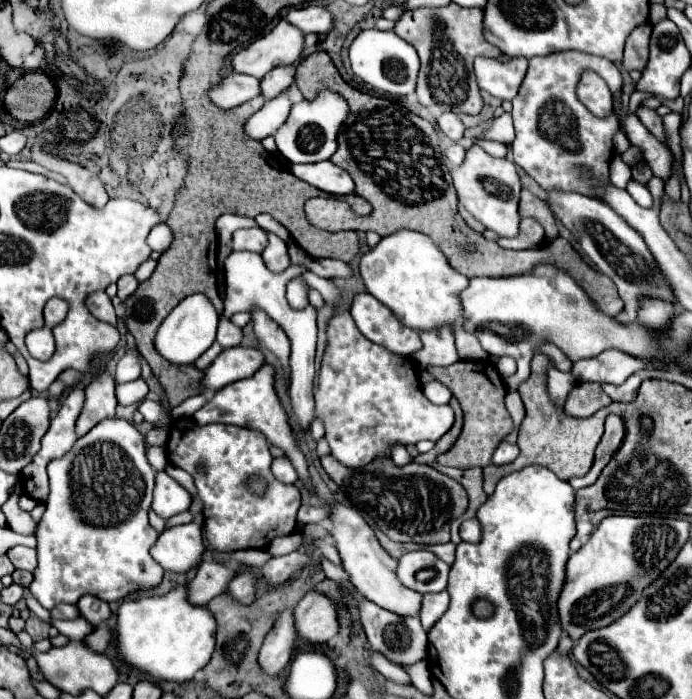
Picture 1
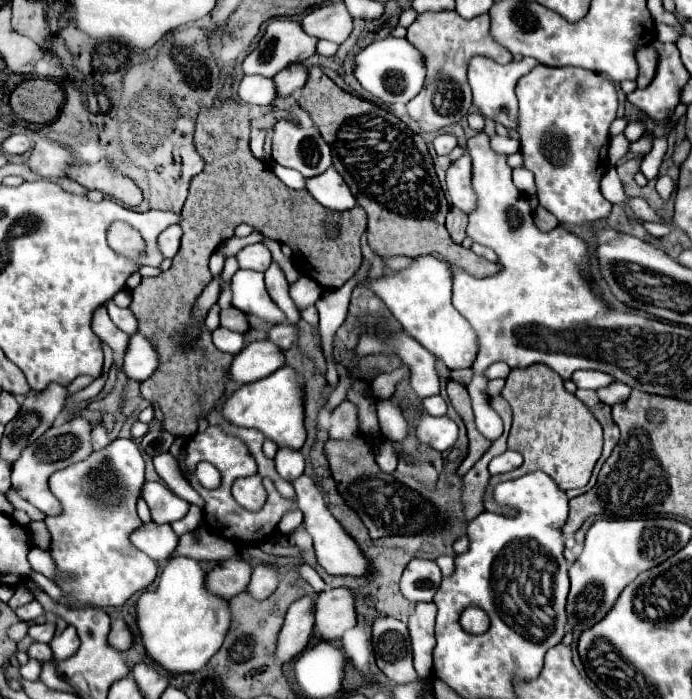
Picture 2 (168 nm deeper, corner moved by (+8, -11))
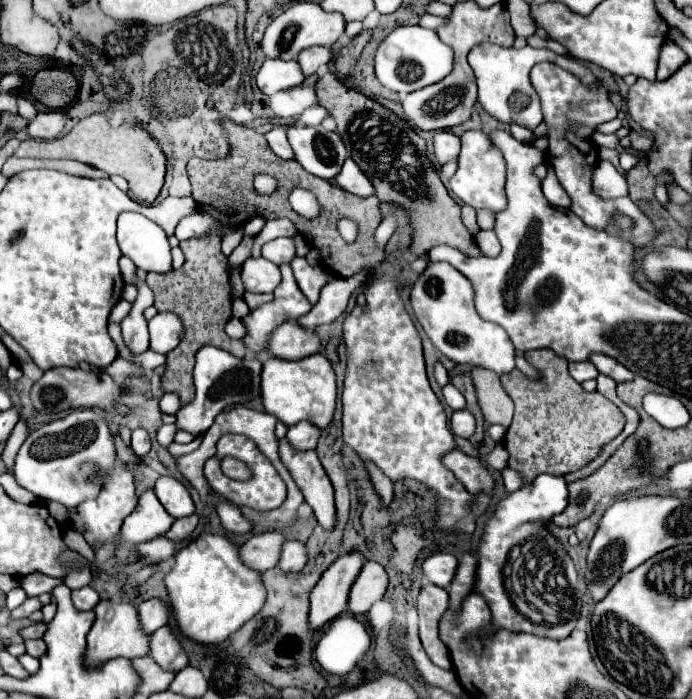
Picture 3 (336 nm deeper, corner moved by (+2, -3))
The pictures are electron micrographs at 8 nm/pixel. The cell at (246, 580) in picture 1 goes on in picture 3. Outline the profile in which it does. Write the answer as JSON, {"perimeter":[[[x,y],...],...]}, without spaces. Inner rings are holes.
{"perimeter":[[[289,540],[281,548],[281,556],[279,556],[277,568],[283,570],[283,572],[301,572],[303,566],[305,566],[305,562],[307,562],[305,544]]]}

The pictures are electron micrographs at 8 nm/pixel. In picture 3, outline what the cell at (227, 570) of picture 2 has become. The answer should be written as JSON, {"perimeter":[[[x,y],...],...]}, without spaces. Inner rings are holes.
{"perimeter":[[[275,532],[253,536],[241,546],[239,550],[241,560],[245,566],[253,568],[255,572],[265,572],[277,564],[283,542],[285,538]]]}

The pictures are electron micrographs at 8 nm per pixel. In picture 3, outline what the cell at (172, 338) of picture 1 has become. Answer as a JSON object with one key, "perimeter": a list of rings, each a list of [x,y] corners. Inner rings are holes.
{"perimeter":[[[243,238],[243,242],[231,252],[231,256],[227,258],[227,262],[229,262],[229,270],[233,268],[233,266],[239,266],[239,264],[243,264],[247,258],[249,258],[249,250],[251,250],[251,244],[253,244],[253,238]]]}

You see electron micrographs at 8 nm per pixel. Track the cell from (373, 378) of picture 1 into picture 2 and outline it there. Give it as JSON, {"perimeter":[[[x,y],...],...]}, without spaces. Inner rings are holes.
{"perimeter":[[[429,414],[421,416],[419,424],[417,424],[417,436],[423,444],[429,444],[431,448],[445,452],[449,448],[453,448],[455,440],[457,440],[459,428],[457,424],[449,418],[449,416],[441,416],[441,418],[433,418]]]}

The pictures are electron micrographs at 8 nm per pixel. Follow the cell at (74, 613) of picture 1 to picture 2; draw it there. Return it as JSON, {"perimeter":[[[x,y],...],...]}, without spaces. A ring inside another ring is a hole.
{"perimeter":[[[53,620],[45,622],[45,624],[31,624],[29,628],[29,636],[35,640],[35,642],[51,642],[55,634],[55,624]]]}

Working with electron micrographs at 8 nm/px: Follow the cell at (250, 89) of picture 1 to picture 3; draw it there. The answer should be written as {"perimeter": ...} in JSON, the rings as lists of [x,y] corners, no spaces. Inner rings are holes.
{"perimeter":[[[265,60],[261,70],[257,72],[257,88],[263,94],[275,94],[279,90],[295,88],[305,80],[297,60]]]}

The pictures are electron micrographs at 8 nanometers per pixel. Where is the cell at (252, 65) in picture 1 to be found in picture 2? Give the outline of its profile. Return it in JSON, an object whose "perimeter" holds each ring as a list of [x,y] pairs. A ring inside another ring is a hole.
{"perimeter":[[[273,20],[267,26],[265,36],[259,40],[257,48],[245,58],[243,72],[245,74],[261,74],[261,76],[273,78],[277,72],[281,72],[281,68],[287,68],[289,64],[303,62],[309,56],[313,56],[315,54],[315,48],[317,48],[317,42],[319,42],[319,38],[309,36],[303,30],[301,22],[297,22],[297,20]]]}

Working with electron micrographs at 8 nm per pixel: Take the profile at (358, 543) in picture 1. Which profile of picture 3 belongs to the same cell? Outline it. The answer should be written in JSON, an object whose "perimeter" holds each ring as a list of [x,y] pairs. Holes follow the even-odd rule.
{"perimeter":[[[279,440],[279,456],[285,468],[291,472],[299,490],[305,496],[305,502],[313,508],[319,526],[325,532],[335,528],[335,498],[329,476],[325,474],[315,450],[295,452],[287,440]]]}

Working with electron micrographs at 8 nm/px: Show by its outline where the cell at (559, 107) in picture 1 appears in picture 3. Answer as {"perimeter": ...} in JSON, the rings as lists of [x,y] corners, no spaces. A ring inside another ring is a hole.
{"perimeter":[[[541,62],[535,64],[535,68],[531,70],[531,84],[539,94],[543,122],[547,124],[547,138],[549,138],[547,162],[553,166],[559,184],[565,188],[565,192],[571,198],[571,206],[569,206],[571,212],[575,212],[591,228],[599,228],[603,232],[611,232],[613,236],[639,242],[639,246],[649,244],[655,238],[655,228],[651,220],[629,198],[601,198],[593,192],[591,180],[599,164],[599,148],[589,138],[581,138],[575,132],[577,126],[587,126],[595,130],[599,124],[617,118],[617,108],[609,100],[609,88],[605,86],[605,82],[599,80],[595,86],[587,86],[575,74],[559,68],[557,64]],[[617,212],[631,218],[633,226],[621,230],[613,220]]]}

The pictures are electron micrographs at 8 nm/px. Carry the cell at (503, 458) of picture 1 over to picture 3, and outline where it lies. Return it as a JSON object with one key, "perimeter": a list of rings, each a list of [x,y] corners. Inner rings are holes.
{"perimeter":[[[497,444],[493,450],[489,450],[489,452],[483,456],[483,462],[485,462],[487,468],[505,470],[505,466],[507,466],[507,450],[503,448],[503,444]]]}

